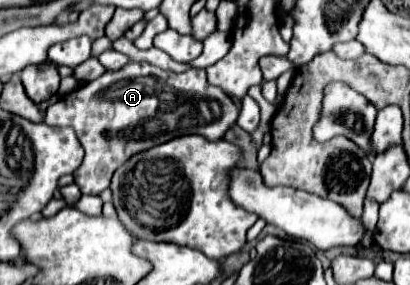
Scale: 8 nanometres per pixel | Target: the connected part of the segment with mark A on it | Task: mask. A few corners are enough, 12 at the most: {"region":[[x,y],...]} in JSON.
{"region":[[205,69],[107,71],[49,105],[85,149],[75,183],[107,189],[135,153],[219,141],[237,103]]}

